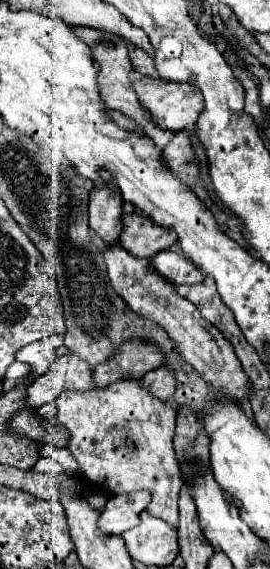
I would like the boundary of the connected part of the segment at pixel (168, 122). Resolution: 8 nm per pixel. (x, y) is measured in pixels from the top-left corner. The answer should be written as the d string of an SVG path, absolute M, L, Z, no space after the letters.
M142 78L142 80L134 80L132 88L134 88L142 108L146 108L146 112L150 114L152 122L156 126L160 126L162 130L180 132L188 124L194 124L198 114L202 112L202 92L198 92L198 88L194 88L190 84L178 84L178 82L168 82L168 80L160 80L160 78Z

